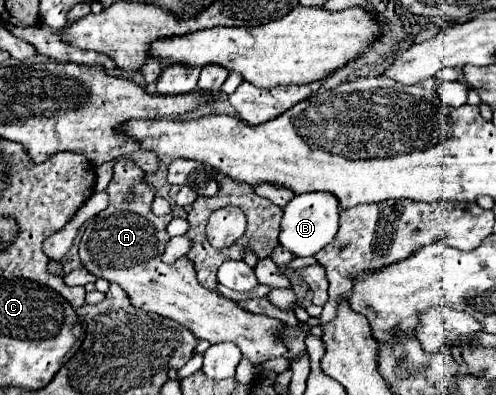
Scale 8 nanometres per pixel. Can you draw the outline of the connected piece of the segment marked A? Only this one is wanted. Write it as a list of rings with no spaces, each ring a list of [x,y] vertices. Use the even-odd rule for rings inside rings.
[[[129,157],[115,161],[113,179],[105,191],[109,195],[109,207],[95,215],[93,229],[85,229],[79,243],[81,265],[89,273],[107,279],[109,283],[117,283],[137,309],[159,313],[161,317],[183,323],[197,339],[207,339],[209,343],[235,343],[243,357],[255,365],[269,357],[283,355],[295,359],[301,355],[305,349],[305,335],[301,331],[293,331],[279,319],[243,311],[235,301],[205,289],[197,281],[193,263],[187,257],[179,257],[171,265],[163,263],[161,257],[169,243],[165,227],[171,221],[171,215],[155,217],[151,213],[155,191],[145,183],[143,171],[133,165]],[[127,195],[133,197],[131,203],[125,201]]]

